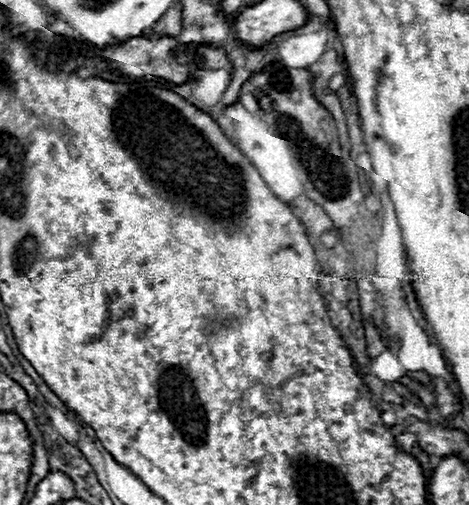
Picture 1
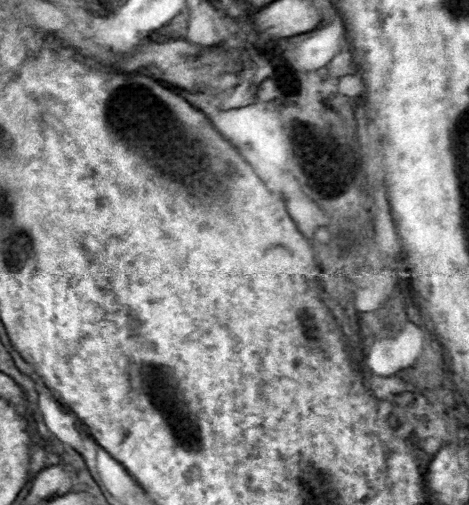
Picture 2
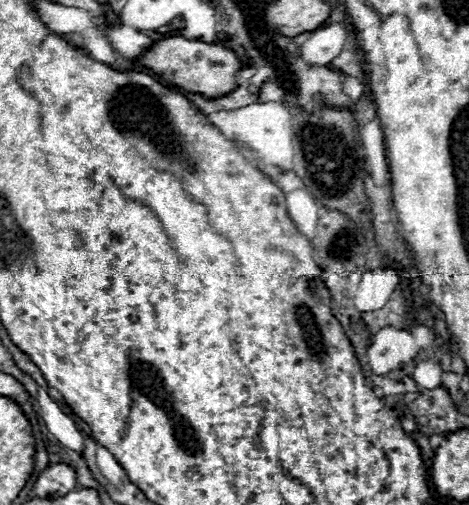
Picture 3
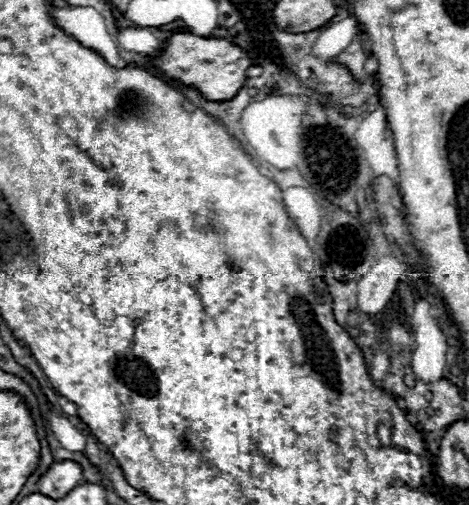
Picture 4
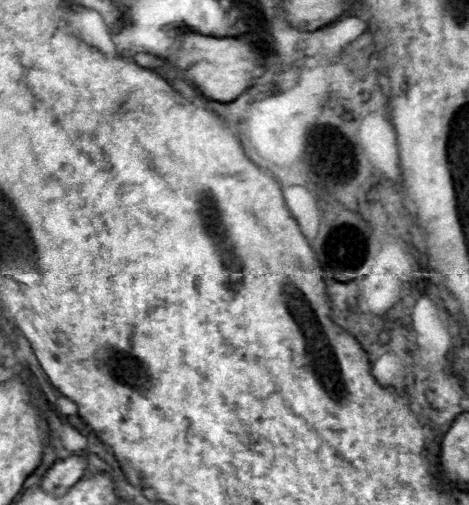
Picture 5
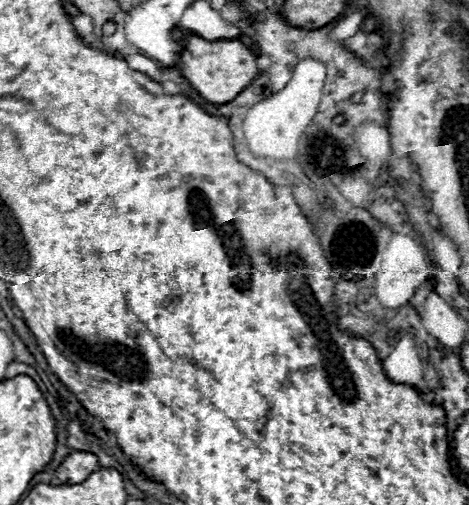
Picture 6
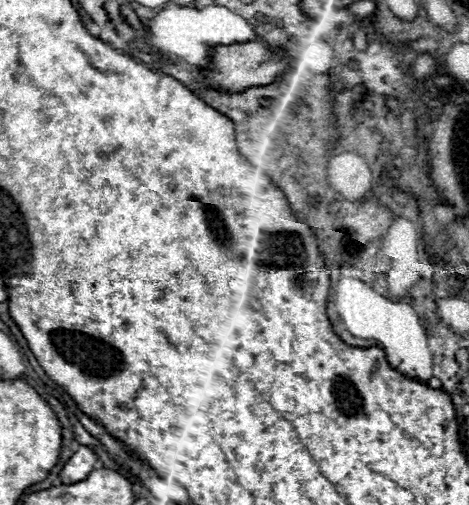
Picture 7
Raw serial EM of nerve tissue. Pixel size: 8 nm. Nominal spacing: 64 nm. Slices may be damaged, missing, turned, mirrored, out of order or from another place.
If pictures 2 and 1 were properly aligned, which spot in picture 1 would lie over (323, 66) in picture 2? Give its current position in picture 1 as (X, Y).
(316, 62)

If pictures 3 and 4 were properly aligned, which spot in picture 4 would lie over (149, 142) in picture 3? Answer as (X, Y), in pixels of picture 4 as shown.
(149, 142)

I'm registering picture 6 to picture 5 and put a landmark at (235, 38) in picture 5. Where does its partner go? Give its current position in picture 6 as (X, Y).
(227, 40)

